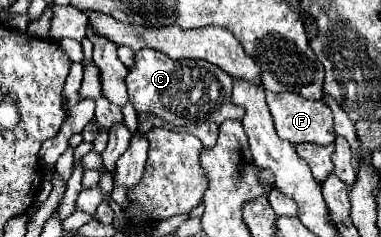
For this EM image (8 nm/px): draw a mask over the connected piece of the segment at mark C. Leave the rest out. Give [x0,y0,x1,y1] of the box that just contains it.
[127,49,245,125]

